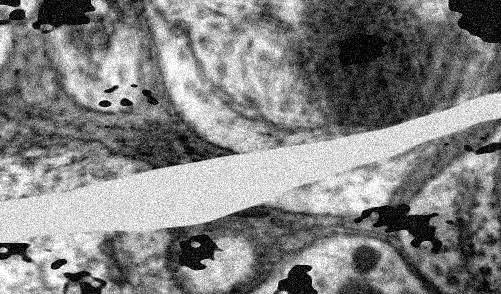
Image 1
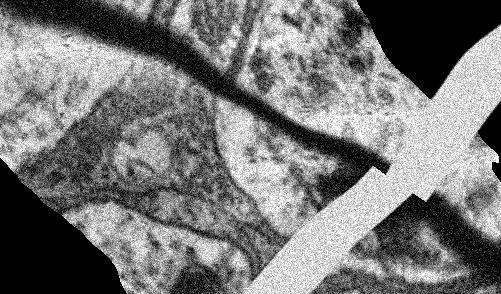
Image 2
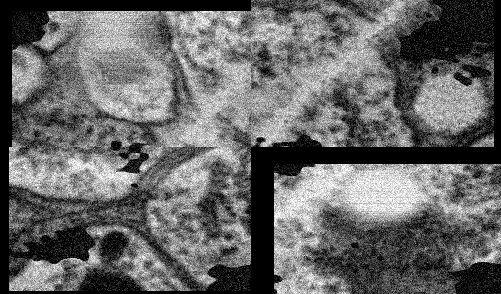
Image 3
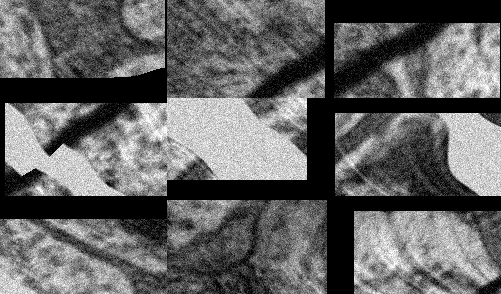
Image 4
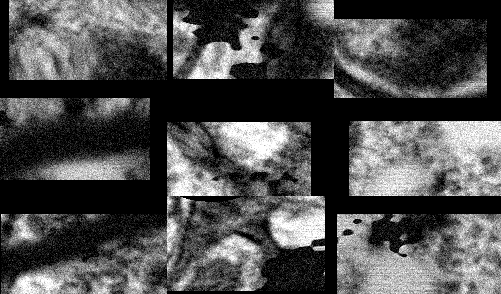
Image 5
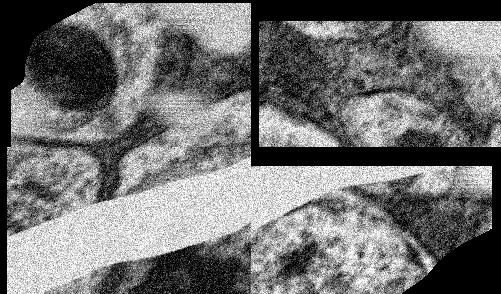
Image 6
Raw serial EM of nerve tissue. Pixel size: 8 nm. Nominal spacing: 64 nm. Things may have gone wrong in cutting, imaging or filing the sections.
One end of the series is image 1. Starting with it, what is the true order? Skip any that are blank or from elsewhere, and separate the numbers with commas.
1, 3, 6, 5, 2, 4

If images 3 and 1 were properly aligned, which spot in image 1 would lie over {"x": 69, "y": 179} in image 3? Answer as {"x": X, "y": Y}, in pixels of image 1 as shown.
{"x": 322, "y": 194}

